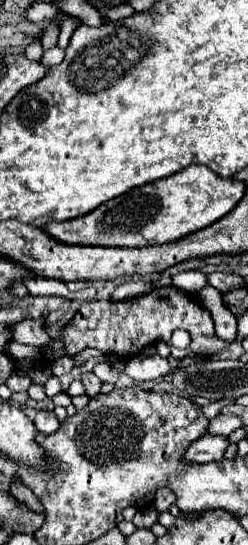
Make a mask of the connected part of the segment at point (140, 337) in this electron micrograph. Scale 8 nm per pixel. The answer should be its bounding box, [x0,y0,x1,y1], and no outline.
[60,286,230,360]

